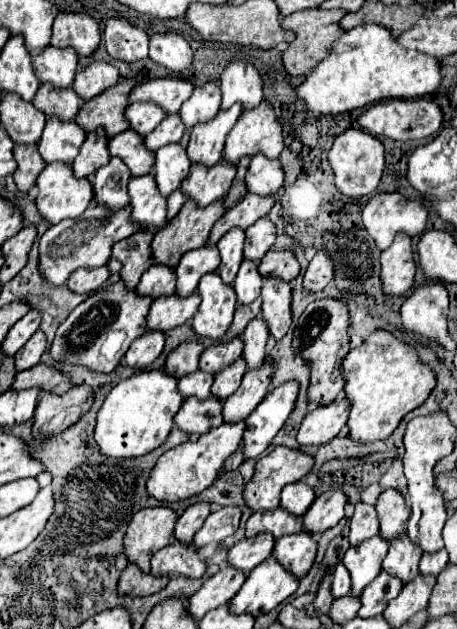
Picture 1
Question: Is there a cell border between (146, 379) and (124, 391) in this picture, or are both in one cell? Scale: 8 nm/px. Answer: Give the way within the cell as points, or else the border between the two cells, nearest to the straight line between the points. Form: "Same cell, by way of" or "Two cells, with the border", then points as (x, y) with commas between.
Same cell, by way of (133, 381)

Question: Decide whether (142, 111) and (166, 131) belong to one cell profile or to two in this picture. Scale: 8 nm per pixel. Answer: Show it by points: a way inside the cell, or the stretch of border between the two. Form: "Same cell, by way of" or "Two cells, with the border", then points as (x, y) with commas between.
Two cells, with the border (145, 137), (147, 136), (147, 134), (150, 134), (165, 119), (166, 115)

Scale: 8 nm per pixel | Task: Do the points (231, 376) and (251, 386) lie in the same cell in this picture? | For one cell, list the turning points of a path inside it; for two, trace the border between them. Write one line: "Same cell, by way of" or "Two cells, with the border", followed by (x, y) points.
Two cells, with the border (223, 401), (239, 389), (248, 368)

